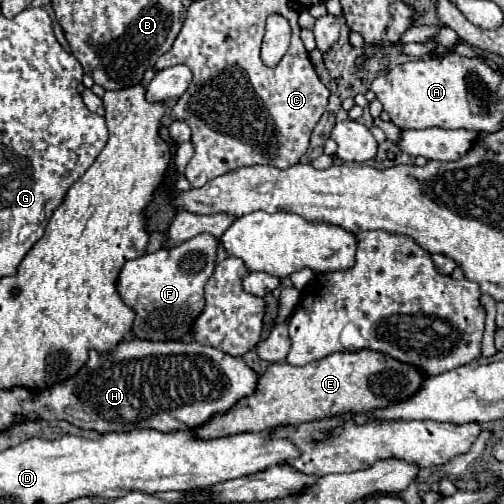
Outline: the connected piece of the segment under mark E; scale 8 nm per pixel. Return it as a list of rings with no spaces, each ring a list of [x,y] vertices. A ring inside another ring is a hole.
[[[368,349],[356,353],[334,353],[304,367],[296,367],[286,361],[272,363],[258,379],[254,395],[242,397],[230,411],[214,415],[202,427],[194,429],[194,437],[218,439],[234,433],[262,431],[280,423],[300,425],[342,413],[358,413],[386,407],[414,395],[422,379],[424,377],[422,373],[418,373],[418,369],[410,369],[410,365],[402,365],[400,361],[382,357],[382,353],[374,353]]]

